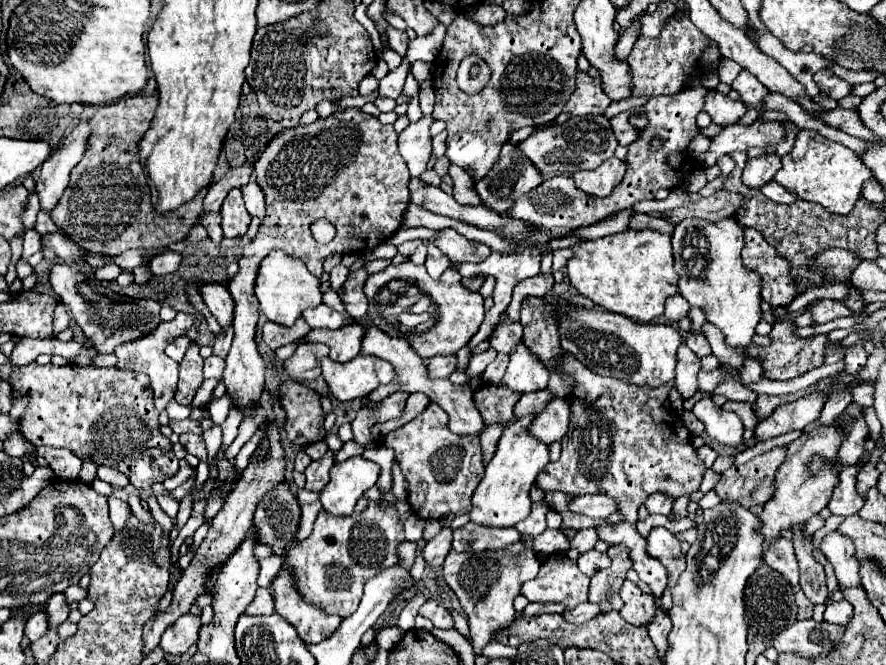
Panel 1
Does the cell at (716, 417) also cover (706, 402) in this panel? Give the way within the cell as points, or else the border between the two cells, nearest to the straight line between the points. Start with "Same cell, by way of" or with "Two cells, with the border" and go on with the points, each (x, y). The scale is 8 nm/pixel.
Same cell, by way of (709, 410)

